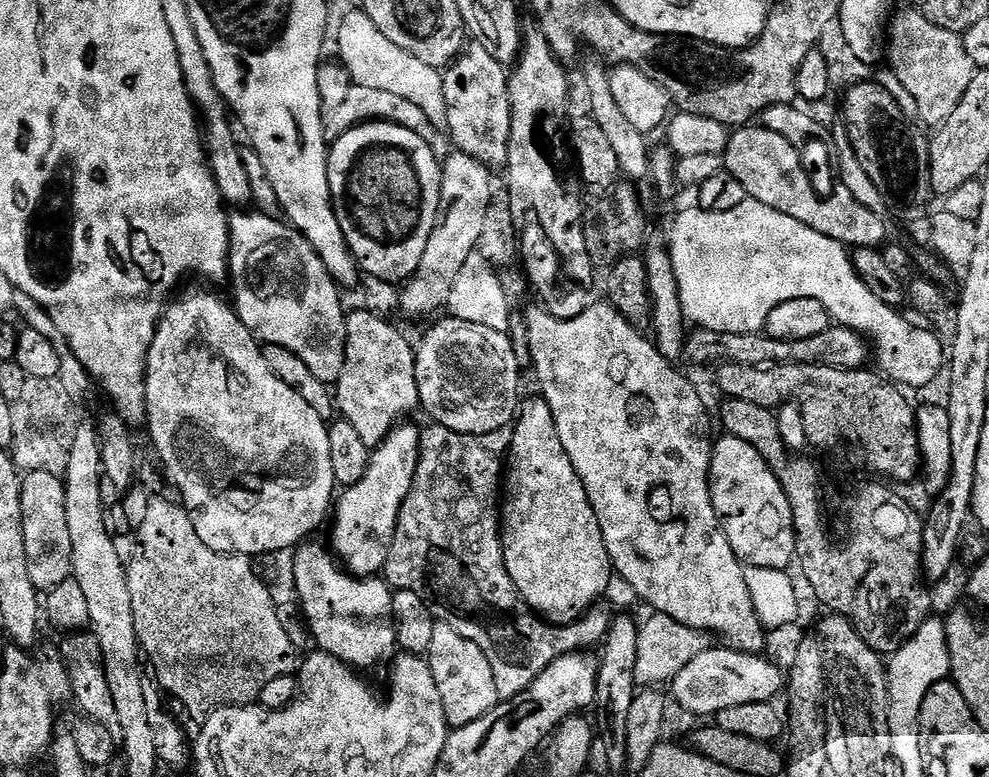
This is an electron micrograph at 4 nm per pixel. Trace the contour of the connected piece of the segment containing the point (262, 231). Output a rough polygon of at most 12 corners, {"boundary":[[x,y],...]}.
{"boundary":[[229,219],[230,300],[257,340],[335,385],[341,289],[306,237]]}

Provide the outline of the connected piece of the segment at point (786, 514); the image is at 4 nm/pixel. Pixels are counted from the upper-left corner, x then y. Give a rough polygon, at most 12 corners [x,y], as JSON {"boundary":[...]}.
{"boundary":[[712,446],[714,510],[740,563],[793,563],[790,502],[766,458]]}

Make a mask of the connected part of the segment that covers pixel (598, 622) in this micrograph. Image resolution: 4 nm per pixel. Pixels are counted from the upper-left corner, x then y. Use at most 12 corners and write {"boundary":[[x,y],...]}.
{"boundary":[[512,428],[420,433],[382,576],[470,638],[506,701],[614,612],[529,608],[504,565]]}

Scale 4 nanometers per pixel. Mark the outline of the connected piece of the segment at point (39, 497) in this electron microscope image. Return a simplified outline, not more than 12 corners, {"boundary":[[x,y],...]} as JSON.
{"boundary":[[23,473],[22,538],[36,591],[72,576],[66,490]]}

